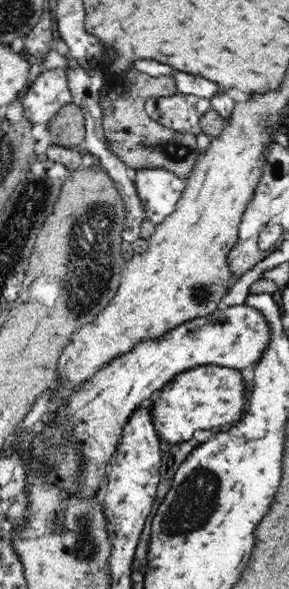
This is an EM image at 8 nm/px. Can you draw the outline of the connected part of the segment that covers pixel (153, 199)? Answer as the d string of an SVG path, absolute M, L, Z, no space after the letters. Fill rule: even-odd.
M138 169L134 175L135 190L148 219L162 223L176 209L186 181L167 169Z

